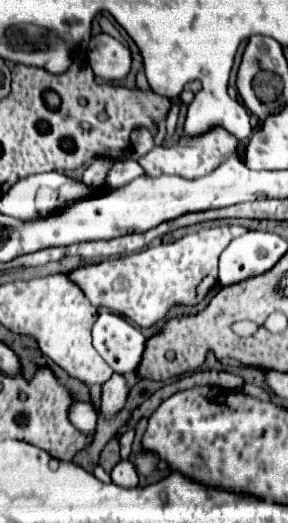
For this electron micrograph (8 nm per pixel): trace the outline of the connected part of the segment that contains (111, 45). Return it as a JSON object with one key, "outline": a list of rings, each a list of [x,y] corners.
{"outline":[[[99,33],[89,41],[89,63],[95,75],[115,81],[123,79],[131,67],[131,53],[125,45],[121,45],[115,37],[107,33]]]}

